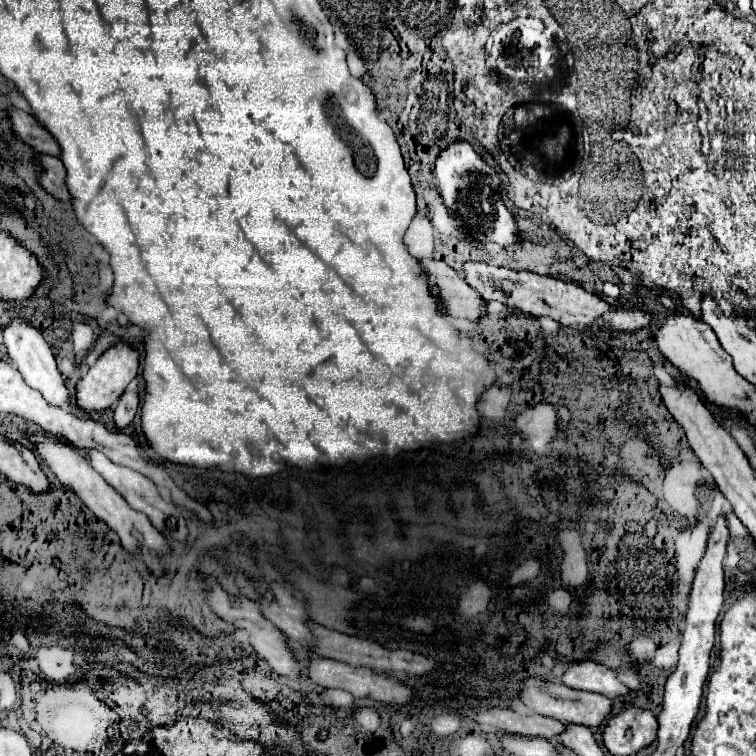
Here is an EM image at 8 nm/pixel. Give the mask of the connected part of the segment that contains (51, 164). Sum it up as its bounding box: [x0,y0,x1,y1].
[38,155,68,201]

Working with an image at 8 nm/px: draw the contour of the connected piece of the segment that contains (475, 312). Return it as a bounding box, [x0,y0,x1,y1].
[420,259,486,321]

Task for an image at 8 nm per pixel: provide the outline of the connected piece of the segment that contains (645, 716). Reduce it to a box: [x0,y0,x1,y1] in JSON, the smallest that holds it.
[602,705,654,755]

